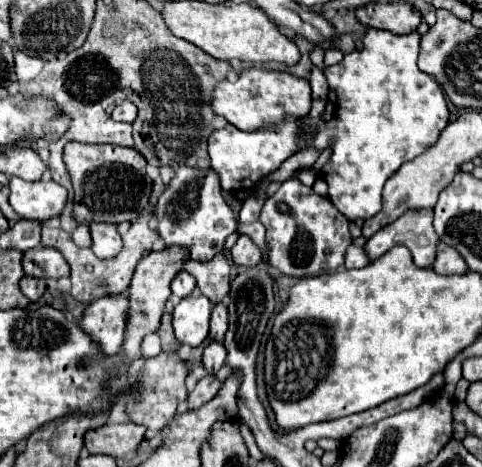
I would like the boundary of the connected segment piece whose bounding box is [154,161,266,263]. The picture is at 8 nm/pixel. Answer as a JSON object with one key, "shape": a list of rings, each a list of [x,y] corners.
{"shape":[[[172,161],[174,179],[166,185],[162,195],[158,197],[158,205],[154,215],[158,217],[158,235],[164,239],[166,247],[184,247],[194,261],[210,261],[216,253],[222,251],[222,243],[230,233],[246,233],[252,237],[256,245],[262,247],[262,255],[266,259],[266,243],[264,243],[264,227],[256,223],[238,223],[234,219],[232,209],[226,205],[220,193],[220,179],[210,167],[198,167],[192,163]]]}

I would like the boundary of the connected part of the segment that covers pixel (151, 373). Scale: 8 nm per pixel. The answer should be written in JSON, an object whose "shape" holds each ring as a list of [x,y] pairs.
{"shape":[[[160,353],[152,359],[146,359],[144,367],[142,367],[142,397],[138,397],[138,401],[130,401],[126,405],[126,415],[130,421],[134,423],[142,423],[146,425],[146,435],[144,439],[152,439],[156,437],[156,433],[166,427],[166,423],[174,417],[176,407],[180,401],[186,399],[188,391],[186,391],[186,375],[188,375],[188,361],[180,359],[178,353]]]}

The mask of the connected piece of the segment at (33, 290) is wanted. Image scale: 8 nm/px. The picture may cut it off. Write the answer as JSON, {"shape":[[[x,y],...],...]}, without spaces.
{"shape":[[[22,277],[22,293],[30,299],[30,301],[38,301],[46,289],[46,281],[42,279],[34,279],[34,277]]]}

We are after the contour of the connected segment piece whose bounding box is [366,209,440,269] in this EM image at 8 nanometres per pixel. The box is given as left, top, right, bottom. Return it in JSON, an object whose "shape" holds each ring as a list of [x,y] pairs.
{"shape":[[[430,209],[428,213],[406,211],[394,223],[382,227],[374,237],[368,239],[366,253],[374,261],[394,245],[404,245],[412,251],[414,263],[426,269],[426,267],[432,267],[434,263],[438,243],[440,243],[440,237],[432,227],[432,211]]]}

